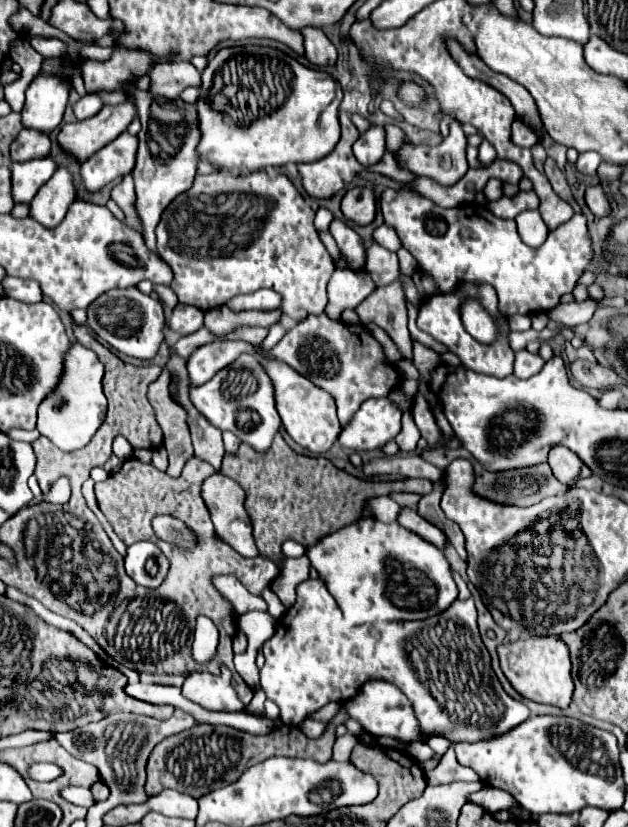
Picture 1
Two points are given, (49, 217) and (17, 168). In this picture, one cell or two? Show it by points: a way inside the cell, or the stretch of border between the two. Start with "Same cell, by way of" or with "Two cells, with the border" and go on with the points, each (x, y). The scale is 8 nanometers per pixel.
Two cells, with the border (29, 204), (40, 190), (40, 187), (43, 187), (52, 178), (52, 175), (54, 175), (59, 167)

